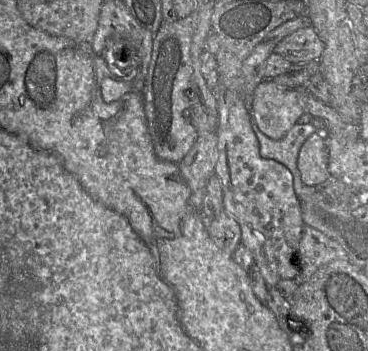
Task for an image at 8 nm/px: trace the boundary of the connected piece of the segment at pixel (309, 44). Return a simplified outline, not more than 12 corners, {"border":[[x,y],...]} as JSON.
{"border":[[312,25],[273,51],[292,64],[319,60],[323,43]]}

